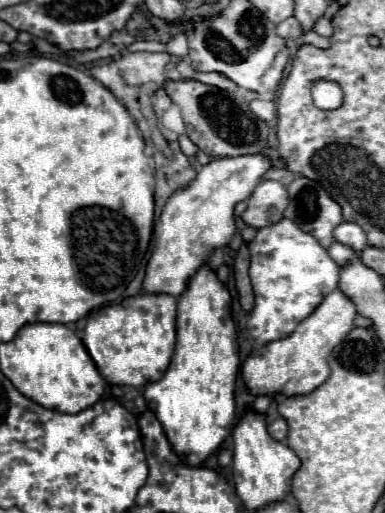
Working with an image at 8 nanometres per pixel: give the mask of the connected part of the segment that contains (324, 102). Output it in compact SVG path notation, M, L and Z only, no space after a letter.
M317 81L311 89L313 101L319 109L337 109L341 105L341 89L337 83L327 83L327 81Z

